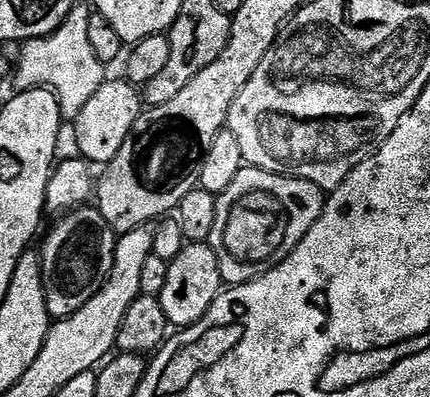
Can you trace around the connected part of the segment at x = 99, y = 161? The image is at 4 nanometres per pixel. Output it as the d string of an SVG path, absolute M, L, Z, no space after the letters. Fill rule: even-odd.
M107 79L99 87L99 91L95 91L95 95L91 95L87 103L83 103L79 115L75 118L74 125L77 126L73 133L77 136L76 152L97 167L113 161L115 155L119 155L119 147L123 147L127 135L133 132L133 124L137 122L142 111L143 97L138 86L131 85L124 79Z

